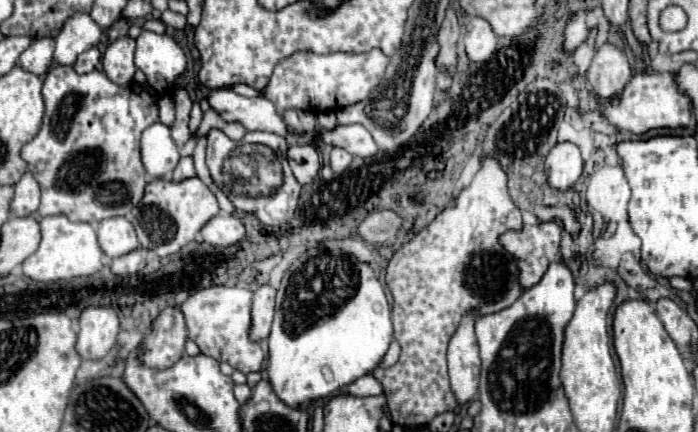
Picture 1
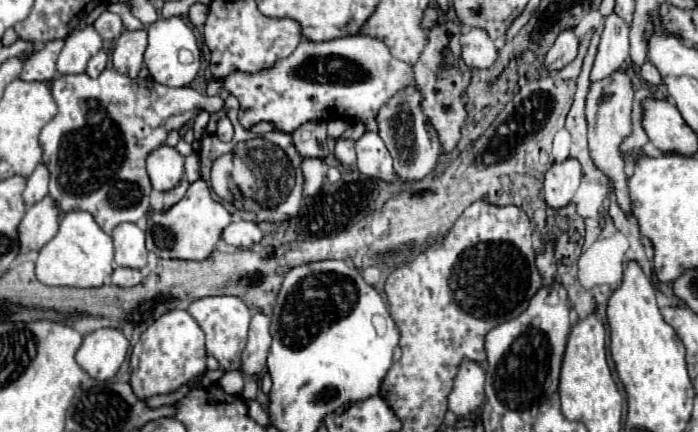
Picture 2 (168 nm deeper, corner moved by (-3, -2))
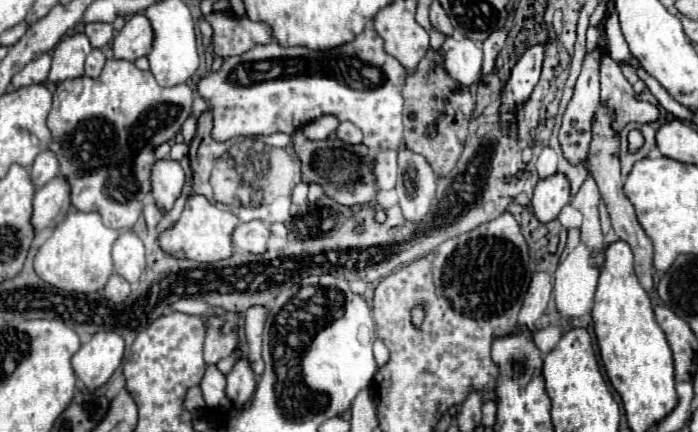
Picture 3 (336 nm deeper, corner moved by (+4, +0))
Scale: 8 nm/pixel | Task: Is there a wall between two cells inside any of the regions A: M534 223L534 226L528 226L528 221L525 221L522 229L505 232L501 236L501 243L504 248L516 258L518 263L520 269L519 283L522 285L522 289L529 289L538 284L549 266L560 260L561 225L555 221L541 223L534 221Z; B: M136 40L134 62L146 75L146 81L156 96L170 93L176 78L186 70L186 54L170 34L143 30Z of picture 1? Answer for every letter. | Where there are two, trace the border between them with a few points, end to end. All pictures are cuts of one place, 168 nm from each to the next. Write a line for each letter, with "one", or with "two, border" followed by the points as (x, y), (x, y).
A: one
B: one

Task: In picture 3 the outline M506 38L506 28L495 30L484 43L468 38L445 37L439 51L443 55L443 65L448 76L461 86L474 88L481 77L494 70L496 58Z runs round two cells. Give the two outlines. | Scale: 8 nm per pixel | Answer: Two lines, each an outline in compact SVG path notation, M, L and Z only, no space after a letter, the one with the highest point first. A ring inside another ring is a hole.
M495 30L493 34L481 43L483 52L483 63L481 68L481 77L491 74L494 70L498 53L502 51L507 38L507 30Z
M445 37L439 48L448 76L461 86L474 88L481 79L483 52L481 43L468 38Z

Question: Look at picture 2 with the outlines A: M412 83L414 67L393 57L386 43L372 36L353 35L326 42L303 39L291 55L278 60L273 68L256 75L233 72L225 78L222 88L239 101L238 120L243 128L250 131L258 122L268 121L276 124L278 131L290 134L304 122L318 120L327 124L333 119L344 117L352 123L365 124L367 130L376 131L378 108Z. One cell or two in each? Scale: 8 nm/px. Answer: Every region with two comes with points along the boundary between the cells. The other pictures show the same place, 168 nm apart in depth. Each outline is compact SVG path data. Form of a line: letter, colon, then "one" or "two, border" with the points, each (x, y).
A: one

